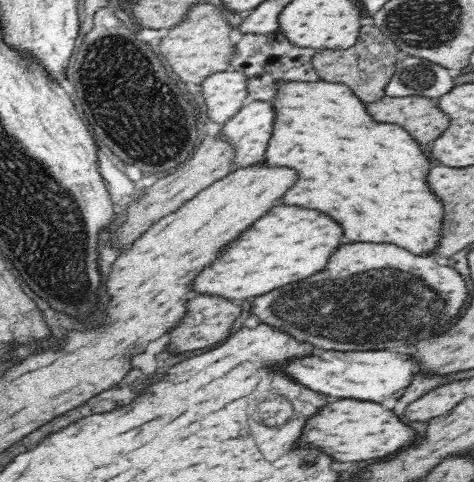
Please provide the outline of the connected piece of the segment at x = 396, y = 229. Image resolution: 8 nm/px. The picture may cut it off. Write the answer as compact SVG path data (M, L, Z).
M322 79L316 82L280 81L272 106L276 110L276 127L266 149L266 161L262 159L260 163L298 171L300 177L296 185L286 193L286 199L282 199L286 205L318 209L330 215L344 227L344 237L350 241L394 243L416 255L434 251L440 241L444 205L428 189L428 157L408 131L398 125L372 121L366 105L352 89Z

